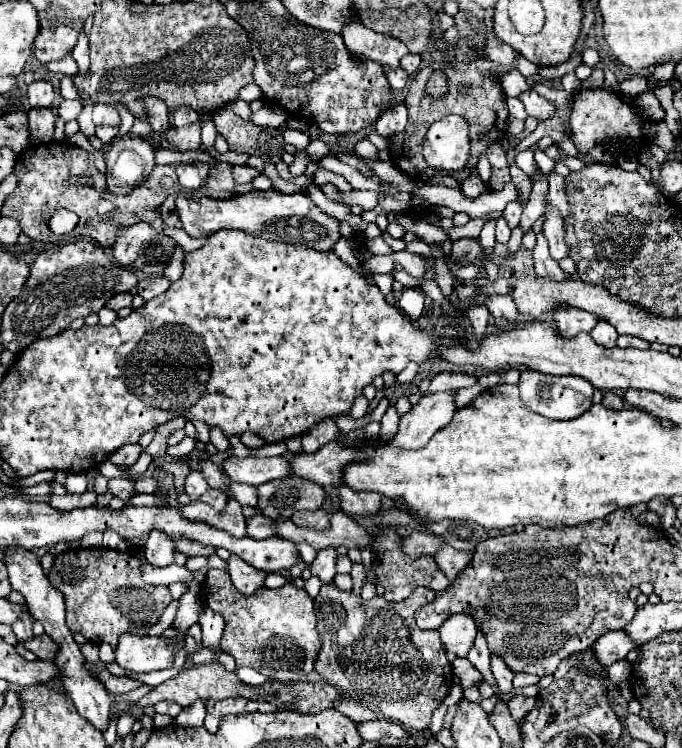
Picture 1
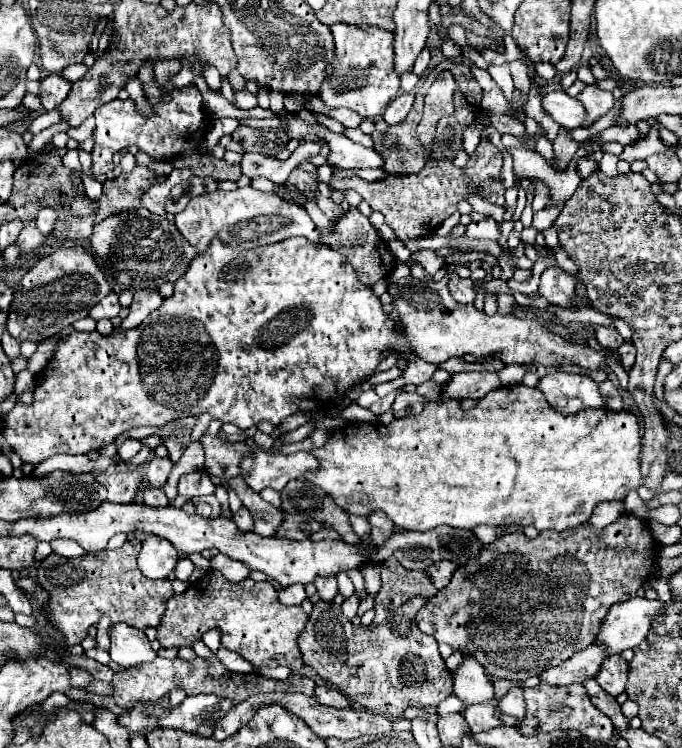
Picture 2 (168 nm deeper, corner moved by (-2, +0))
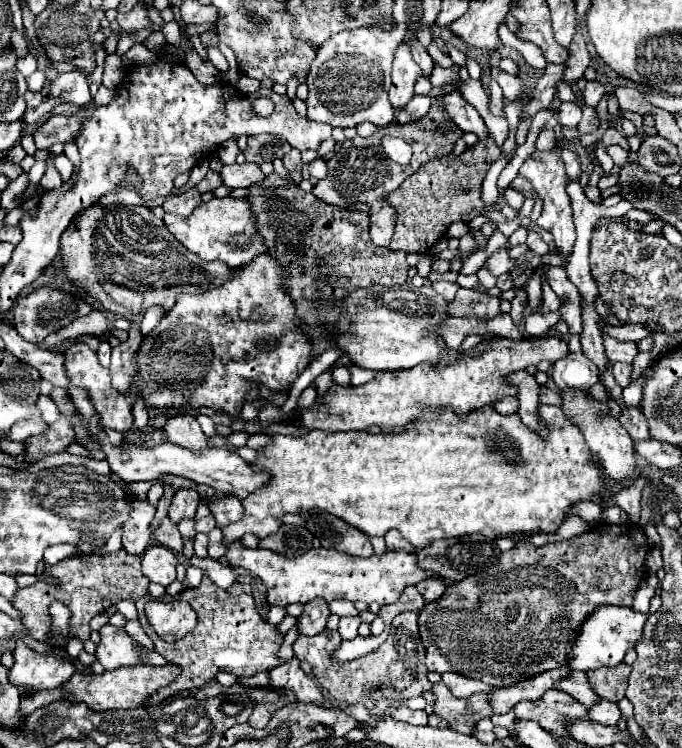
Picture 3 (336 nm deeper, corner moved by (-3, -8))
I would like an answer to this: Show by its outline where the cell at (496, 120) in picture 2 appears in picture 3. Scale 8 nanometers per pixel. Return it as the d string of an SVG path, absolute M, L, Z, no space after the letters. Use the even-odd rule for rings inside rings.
M490 80L488 86L490 86L490 110L492 110L496 116L506 116L506 112L504 112L504 94L502 94L502 88L500 88L498 82L494 82L494 80Z

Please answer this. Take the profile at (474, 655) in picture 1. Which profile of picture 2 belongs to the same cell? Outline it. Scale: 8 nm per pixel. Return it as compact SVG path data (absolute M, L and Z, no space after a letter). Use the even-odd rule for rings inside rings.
M497 698L489 702L489 706L469 706L469 710L465 710L463 716L473 732L491 730L493 726L501 724L501 716L497 714Z

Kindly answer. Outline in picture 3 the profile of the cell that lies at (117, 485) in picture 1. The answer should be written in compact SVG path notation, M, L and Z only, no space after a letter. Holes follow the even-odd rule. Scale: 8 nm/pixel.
M166 516L160 526L154 530L154 540L158 544L164 544L166 548L170 548L172 552L182 552L182 536L178 532L178 526L174 522L170 522L170 518Z

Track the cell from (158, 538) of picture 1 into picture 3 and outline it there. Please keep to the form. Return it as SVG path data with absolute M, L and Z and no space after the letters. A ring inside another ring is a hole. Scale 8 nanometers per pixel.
M152 544L146 548L146 554L142 554L142 574L150 582L168 586L176 580L176 556L172 550L160 544Z

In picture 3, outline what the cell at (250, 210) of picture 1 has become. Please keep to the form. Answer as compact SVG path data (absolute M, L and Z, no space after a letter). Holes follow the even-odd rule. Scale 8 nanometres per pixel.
M212 198L210 202L196 206L188 218L176 214L164 214L164 224L176 236L176 240L184 244L190 252L198 254L202 260L208 262L222 260L230 268L244 266L254 256L268 250L254 222L254 214L248 198Z

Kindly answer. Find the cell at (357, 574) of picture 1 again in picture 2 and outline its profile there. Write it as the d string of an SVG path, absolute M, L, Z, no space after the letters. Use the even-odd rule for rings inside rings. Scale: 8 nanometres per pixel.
M359 596L347 598L347 600L341 604L341 608L343 608L343 614L345 614L349 620L353 620L355 614L357 614L357 608L359 608Z

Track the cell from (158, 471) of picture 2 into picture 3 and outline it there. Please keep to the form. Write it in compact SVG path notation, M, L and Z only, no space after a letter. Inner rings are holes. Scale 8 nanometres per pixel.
M136 500L130 508L130 518L124 522L122 530L122 546L130 554L142 554L146 546L152 542L150 538L150 522L154 520L156 506L150 500Z

